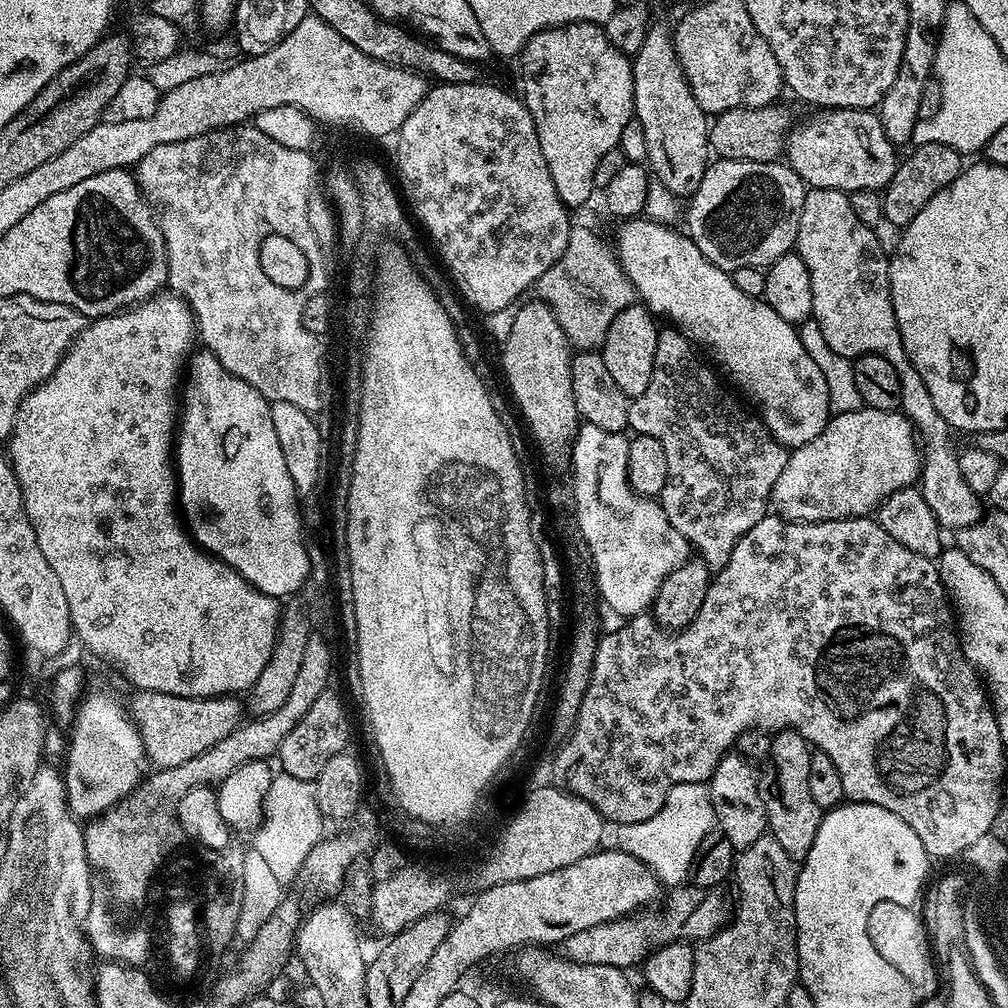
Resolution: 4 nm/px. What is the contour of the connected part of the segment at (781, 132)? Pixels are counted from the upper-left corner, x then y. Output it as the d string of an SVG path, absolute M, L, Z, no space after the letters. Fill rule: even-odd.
M775 103L764 108L735 108L719 113L708 129L711 151L722 160L779 161L785 155L786 141L794 128L791 110L780 107Z

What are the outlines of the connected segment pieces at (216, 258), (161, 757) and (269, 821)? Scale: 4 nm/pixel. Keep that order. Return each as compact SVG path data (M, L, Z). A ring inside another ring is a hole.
M254 126L224 127L203 133L198 137L186 138L185 141L170 142L166 146L154 146L150 154L146 154L134 165L134 175L140 193L148 201L148 206L152 209L156 222L162 230L162 238L168 255L167 287L173 293L184 297L188 309L196 320L199 339L201 341L204 339L203 347L213 352L218 362L222 362L222 366L230 370L230 374L250 382L250 386L254 386L254 390L258 390L258 394L262 394L270 402L273 400L290 402L298 406L298 410L316 414L319 413L320 408L320 383L324 380L324 352L320 349L321 337L315 336L302 326L302 310L308 299L314 298L326 289L324 287L328 284L330 258L332 250L335 251L338 238L338 222L326 192L324 196L316 164L310 157L308 152L290 150L290 146L282 146L282 142L274 142L274 138L266 138L266 134L262 134L262 130ZM271 236L290 238L290 242L294 242L294 247L300 252L303 272L302 279L296 288L278 286L275 282L270 282L270 278L266 278L265 272L262 271L262 262L258 262L258 250L262 242Z
M137 691L135 695L132 704L130 700L130 715L140 731L147 763L156 770L182 766L182 762L198 758L198 754L240 727L246 716L245 705L241 701L239 704L236 696L207 696L199 700L157 692Z
M277 773L269 788L264 811L265 817L252 836L252 848L265 859L278 882L288 886L301 875L310 850L320 843L326 834L326 820L316 803L315 783L294 778L293 775Z

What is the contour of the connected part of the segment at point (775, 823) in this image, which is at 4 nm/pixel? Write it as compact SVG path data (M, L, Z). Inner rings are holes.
M781 730L772 736L770 754L766 761L766 768L772 771L772 777L766 780L766 787L763 789L768 832L781 844L782 850L786 850L786 854L790 854L792 859L797 862L803 861L810 846L814 846L814 838L818 834L822 815L820 807L814 802L813 795L810 794L809 771L812 751L808 741L802 738L802 734L791 730Z

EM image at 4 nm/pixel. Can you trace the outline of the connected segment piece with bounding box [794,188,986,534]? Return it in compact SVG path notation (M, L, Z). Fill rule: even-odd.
M814 188L805 191L802 218L798 222L798 238L794 249L797 256L806 262L806 270L810 270L810 290L814 298L811 319L818 322L822 335L834 350L834 354L842 354L849 358L858 356L881 356L898 370L898 378L902 382L902 411L908 417L918 437L922 449L922 467L918 477L918 487L922 498L926 498L926 506L940 523L941 529L949 533L960 532L966 526L974 526L984 516L985 505L980 505L981 493L970 490L966 486L966 478L962 478L958 448L952 445L953 429L948 427L946 418L938 414L938 406L934 406L934 398L930 398L930 390L926 390L926 382L922 382L922 374L914 370L906 350L902 346L902 334L898 330L898 322L894 318L894 306L890 294L890 278L888 277L889 253L884 252L877 233L858 222L858 214L854 214L854 206L848 201L849 193L839 192L833 188Z

